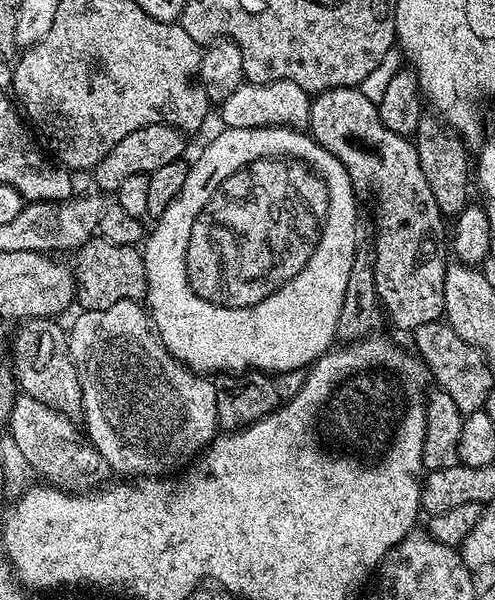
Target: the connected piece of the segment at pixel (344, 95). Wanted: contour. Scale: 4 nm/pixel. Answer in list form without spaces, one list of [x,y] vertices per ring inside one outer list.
[[[354,86],[319,91],[312,98],[307,129],[312,141],[326,148],[326,152],[330,152],[330,156],[337,158],[342,168],[346,168],[351,189],[361,195],[372,194],[373,200],[376,201],[374,276],[380,305],[387,321],[389,318],[400,330],[415,332],[422,324],[437,321],[444,312],[443,280],[446,279],[450,263],[446,253],[446,230],[444,234],[446,219],[440,213],[438,204],[434,204],[430,184],[426,184],[415,141],[411,137],[403,138],[390,132],[390,128],[382,124],[379,105],[373,99],[371,102],[362,91],[363,89]]]

